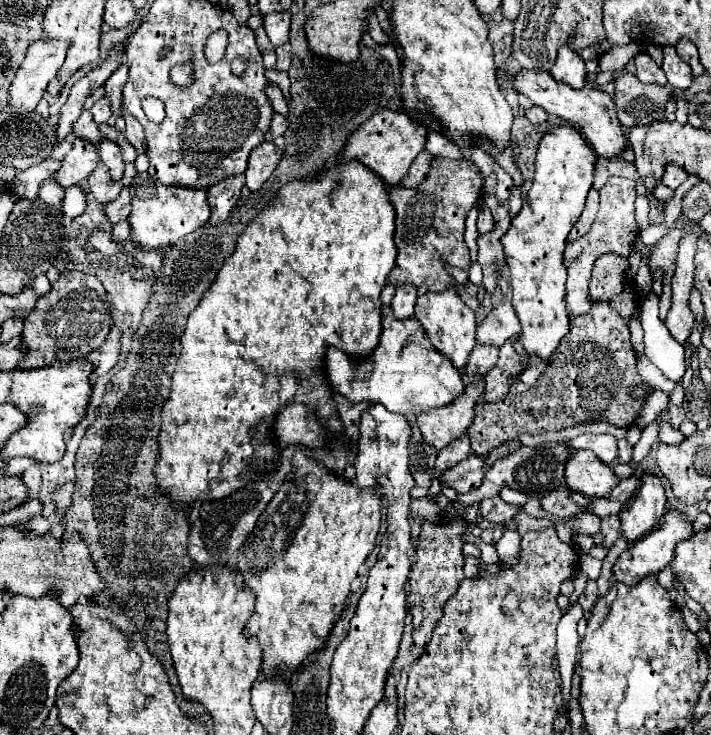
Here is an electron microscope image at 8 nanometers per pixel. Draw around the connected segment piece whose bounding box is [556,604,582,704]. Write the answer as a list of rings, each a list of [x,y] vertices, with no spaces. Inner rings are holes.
[[[574,604],[566,610],[566,614],[558,622],[558,672],[562,680],[562,704],[568,704],[570,700],[570,680],[576,666],[576,654],[578,654],[578,634],[576,624],[582,618],[582,606]]]

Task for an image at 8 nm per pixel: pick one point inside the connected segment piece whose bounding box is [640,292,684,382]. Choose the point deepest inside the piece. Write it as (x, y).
(660, 348)

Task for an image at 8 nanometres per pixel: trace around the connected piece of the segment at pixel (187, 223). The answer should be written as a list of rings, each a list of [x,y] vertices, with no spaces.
[[[144,172],[134,178],[130,192],[132,192],[132,214],[128,220],[136,234],[136,242],[142,244],[144,250],[172,246],[186,234],[204,226],[210,218],[208,188],[192,190],[192,188],[182,188],[182,186],[164,186],[152,180]]]

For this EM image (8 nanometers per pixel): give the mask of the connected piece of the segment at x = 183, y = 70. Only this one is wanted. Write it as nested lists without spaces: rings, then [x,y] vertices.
[[[174,66],[174,70],[170,72],[172,82],[176,82],[176,86],[190,86],[192,84],[192,66]]]

